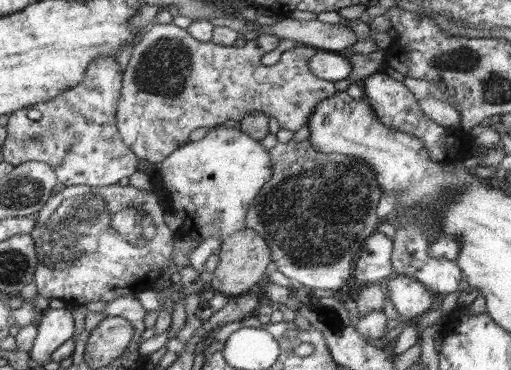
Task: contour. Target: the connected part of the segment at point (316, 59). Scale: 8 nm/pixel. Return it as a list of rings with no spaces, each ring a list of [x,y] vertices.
[[[318,50],[309,59],[309,70],[318,79],[335,82],[336,80],[343,80],[351,74],[352,64],[340,52]]]

